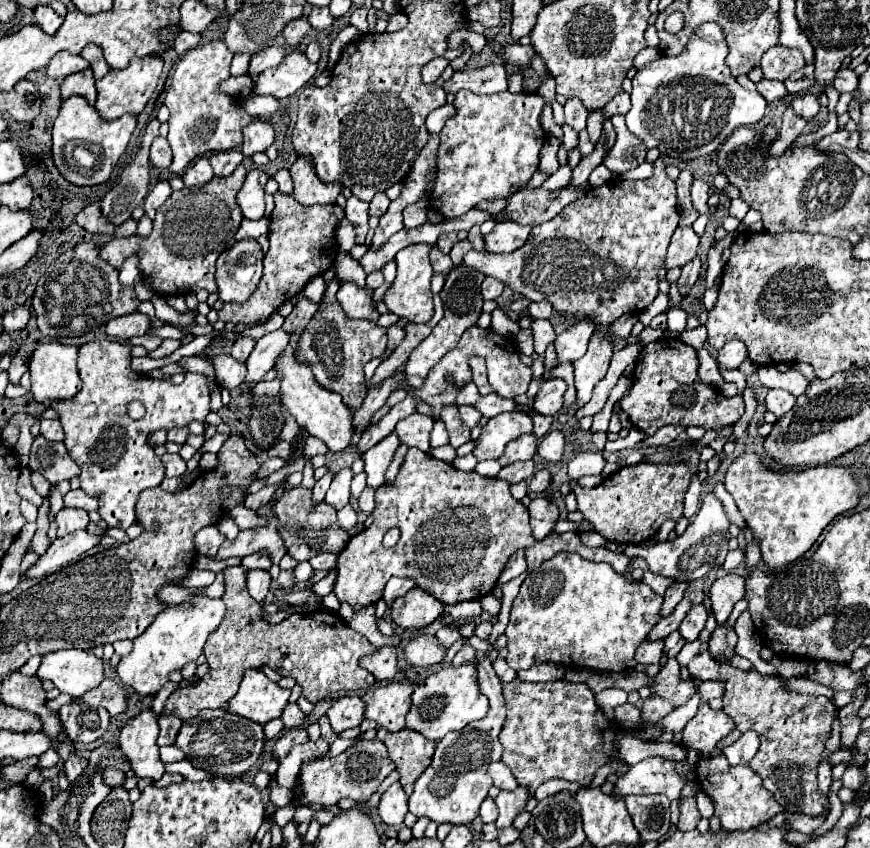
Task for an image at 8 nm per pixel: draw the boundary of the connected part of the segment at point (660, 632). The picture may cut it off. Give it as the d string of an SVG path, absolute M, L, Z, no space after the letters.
M680 600L680 604L674 608L674 612L670 616L664 616L648 634L648 638L666 638L670 632L678 630L678 626L682 624L682 620L686 618L688 610L692 608L692 602L690 600Z

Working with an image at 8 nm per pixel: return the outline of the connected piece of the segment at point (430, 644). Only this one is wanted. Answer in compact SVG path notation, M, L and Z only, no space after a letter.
M420 634L408 642L408 646L404 648L404 654L412 666L432 666L444 660L446 648L438 642L436 636Z

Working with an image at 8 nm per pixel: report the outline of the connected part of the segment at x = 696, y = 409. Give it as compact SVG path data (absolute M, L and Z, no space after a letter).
M664 338L658 342L650 342L642 348L640 356L642 362L636 362L632 376L636 376L636 380L632 382L630 392L620 400L620 408L630 416L630 422L642 430L644 434L652 436L658 428L668 426L668 424L682 424L682 426L702 426L704 430L720 430L724 426L732 426L740 420L740 416L744 414L744 402L742 396L734 396L734 398L726 398L720 390L704 384L698 378L698 354L692 346L684 344L678 338Z

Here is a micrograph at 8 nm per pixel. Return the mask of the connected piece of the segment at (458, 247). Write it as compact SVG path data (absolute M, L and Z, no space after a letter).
M468 240L456 242L456 244L452 246L452 250L450 250L450 258L452 258L452 262L458 266L458 264L460 264L460 258L462 258L468 250L472 250L472 244L470 244Z

